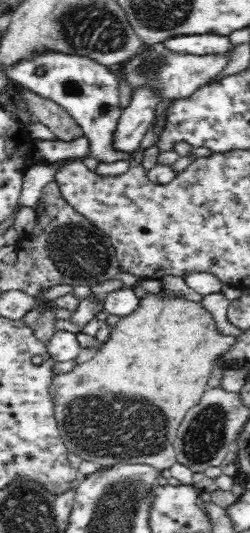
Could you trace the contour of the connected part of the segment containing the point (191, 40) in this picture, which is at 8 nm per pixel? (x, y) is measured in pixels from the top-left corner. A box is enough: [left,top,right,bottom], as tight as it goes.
[161,34,233,56]

